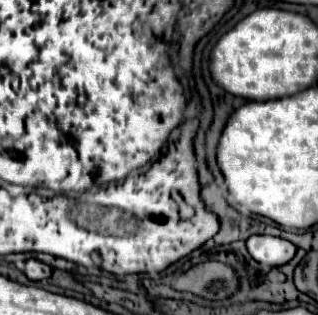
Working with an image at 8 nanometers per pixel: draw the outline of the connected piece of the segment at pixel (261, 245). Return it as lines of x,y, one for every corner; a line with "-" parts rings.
251,235
247,241
249,255
267,267
279,267
293,259
297,247
291,241
285,241
281,237
271,235

